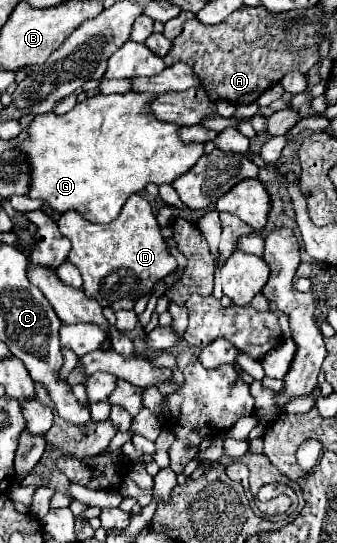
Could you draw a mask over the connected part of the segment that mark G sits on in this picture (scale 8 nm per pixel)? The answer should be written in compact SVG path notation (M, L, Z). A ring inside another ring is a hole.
M97 93L95 97L77 103L65 115L37 115L27 129L31 137L19 145L21 151L25 149L29 165L33 169L31 189L27 195L47 201L59 213L73 209L91 223L111 223L133 193L141 193L149 183L173 183L177 177L185 175L205 153L205 145L183 141L179 137L181 125L159 121L151 111L153 99L157 99L155 93Z

